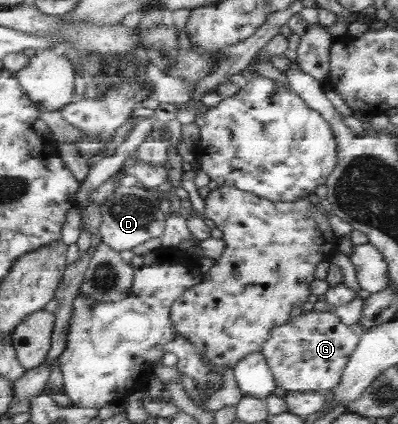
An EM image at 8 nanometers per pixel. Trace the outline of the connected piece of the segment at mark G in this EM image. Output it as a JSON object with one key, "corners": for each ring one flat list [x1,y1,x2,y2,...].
{"corners":[[301,312,288,323,275,328,262,347,262,355,276,378,276,385,287,391,333,390,340,382,350,356,359,347,358,337,336,312]]}

